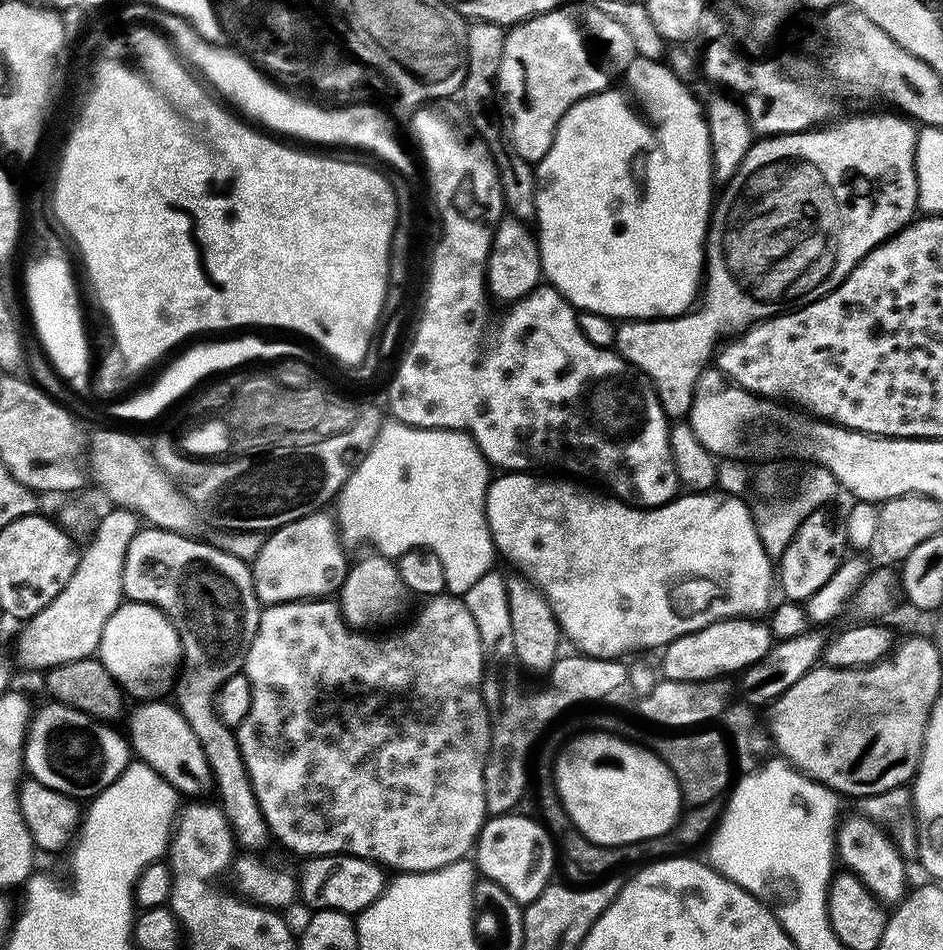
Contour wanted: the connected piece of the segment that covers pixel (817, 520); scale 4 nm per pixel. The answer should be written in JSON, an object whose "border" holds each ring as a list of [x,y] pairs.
{"border":[[[821,510],[810,514],[794,534],[789,549],[778,560],[778,584],[781,589],[784,587],[785,601],[807,605],[808,600],[814,598],[814,594],[818,594],[818,590],[822,590],[830,578],[834,578],[845,559],[844,551],[850,548],[849,529],[830,511]]]}

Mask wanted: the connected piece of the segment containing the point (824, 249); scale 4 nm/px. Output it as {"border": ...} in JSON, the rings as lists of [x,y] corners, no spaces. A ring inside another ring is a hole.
{"border":[[[900,114],[895,115],[852,116],[849,120],[840,120],[837,124],[830,125],[829,128],[821,127],[819,130],[810,132],[795,132],[792,136],[770,136],[757,139],[753,143],[752,149],[746,154],[736,177],[723,189],[724,197],[721,200],[719,197],[712,213],[712,222],[706,245],[706,295],[703,297],[703,300],[705,299],[704,305],[702,305],[702,300],[699,307],[691,314],[677,316],[675,320],[630,320],[621,323],[617,327],[615,351],[619,352],[621,358],[626,363],[631,364],[637,373],[648,377],[660,394],[660,401],[669,421],[676,422],[676,420],[682,419],[683,416],[684,419],[691,417],[692,406],[696,402],[696,395],[700,388],[698,387],[700,375],[704,372],[704,363],[707,362],[708,355],[710,355],[710,360],[714,349],[721,341],[733,334],[751,328],[754,324],[760,324],[763,320],[773,320],[775,316],[783,316],[785,312],[802,308],[805,304],[812,304],[816,299],[826,298],[832,293],[832,289],[842,286],[842,282],[846,282],[846,278],[850,278],[852,271],[875,248],[891,240],[893,236],[897,236],[902,229],[907,228],[909,224],[917,219],[920,199],[918,198],[918,174],[916,173],[916,143],[920,134],[917,125],[911,119]]]}

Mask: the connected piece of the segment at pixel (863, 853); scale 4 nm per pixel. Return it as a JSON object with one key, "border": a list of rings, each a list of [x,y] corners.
{"border":[[[856,814],[843,821],[836,833],[838,860],[844,864],[851,875],[859,878],[864,885],[885,906],[896,906],[909,895],[910,887],[907,882],[906,866],[900,856],[900,849],[893,837],[888,837],[883,827],[863,814]]]}

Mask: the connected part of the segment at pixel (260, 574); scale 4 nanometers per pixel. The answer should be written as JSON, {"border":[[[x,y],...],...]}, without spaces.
{"border":[[[319,511],[271,533],[258,558],[251,563],[252,581],[261,605],[300,603],[333,597],[345,584],[350,567],[342,550],[342,538],[335,517]]]}

